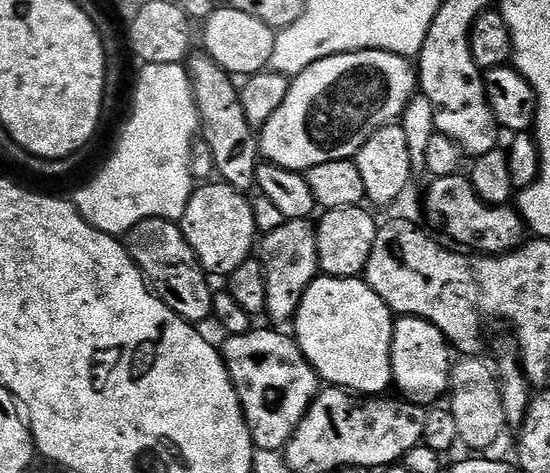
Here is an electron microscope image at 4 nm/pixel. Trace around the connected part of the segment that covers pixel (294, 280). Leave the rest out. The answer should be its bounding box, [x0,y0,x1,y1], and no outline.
[261,219,320,321]

